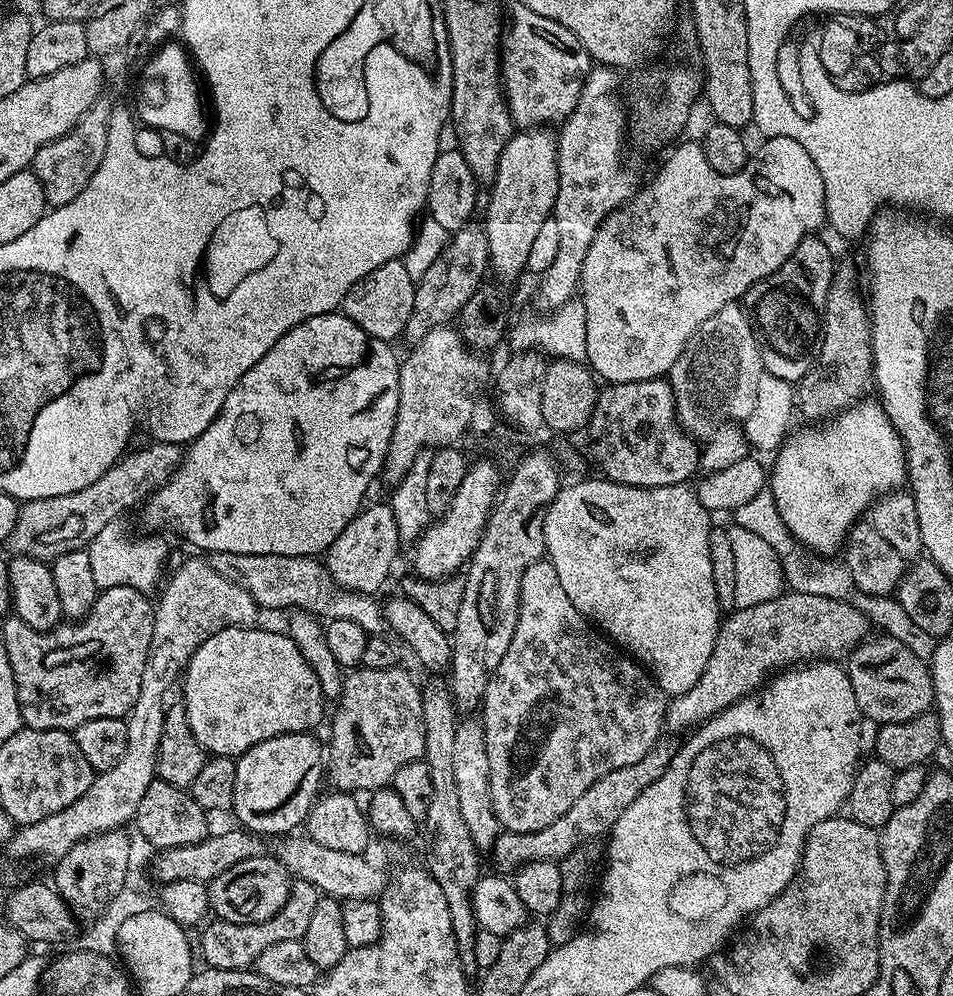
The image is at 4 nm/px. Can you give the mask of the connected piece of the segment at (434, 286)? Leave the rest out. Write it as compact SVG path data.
M472 222L467 228L459 228L458 231L451 233L448 245L440 251L438 258L434 258L430 270L426 270L426 274L422 274L422 278L416 281L414 310L410 310L410 322L406 322L403 339L408 340L409 345L413 345L426 338L430 330L451 325L459 317L462 306L466 306L466 302L470 302L472 295L485 283L484 272L486 276L488 271L488 239L483 227L479 223Z

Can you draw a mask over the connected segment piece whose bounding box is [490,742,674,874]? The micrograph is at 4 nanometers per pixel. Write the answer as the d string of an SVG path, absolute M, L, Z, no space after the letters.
M657 742L644 757L634 762L634 766L622 766L622 770L610 770L610 774L602 774L602 778L598 778L598 782L594 782L590 790L584 791L582 798L578 798L578 802L574 802L574 806L570 806L570 810L566 810L562 818L550 822L550 826L542 826L542 830L533 832L501 831L495 846L490 849L493 862L500 867L497 869L501 873L512 874L530 862L539 860L559 862L566 858L566 854L578 850L578 846L607 837L612 831L614 822L622 818L622 810L626 810L626 806L630 806L630 802L634 802L634 798L638 798L638 794L642 794L642 790L646 790L650 782L658 782L658 778L662 778L674 751L673 745L664 743Z

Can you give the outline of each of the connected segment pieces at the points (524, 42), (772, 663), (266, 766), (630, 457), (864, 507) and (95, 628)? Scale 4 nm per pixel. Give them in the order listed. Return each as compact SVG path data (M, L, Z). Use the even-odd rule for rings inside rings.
M518 2L513 3L512 17L507 17L506 24L500 49L500 83L504 86L504 98L508 102L513 125L520 130L529 126L562 125L574 106L578 106L578 94L582 94L582 86L594 67L591 54L574 34L570 34L570 30L566 30L566 26L550 18L542 18L542 14L534 14L534 10Z
M785 590L778 598L770 598L770 602L761 602L758 606L749 608L736 608L731 614L723 617L718 638L714 642L714 650L710 650L710 662L706 662L706 670L702 670L698 682L694 682L694 686L690 686L686 694L669 699L668 709L664 715L665 729L669 733L671 731L687 733L761 687L769 674L785 666L796 666L801 662L821 658L833 662L843 661L859 644L863 644L869 635L869 620L852 604L819 597L816 594Z
M291 732L275 736L269 740L258 742L250 750L246 750L236 760L236 773L234 774L234 802L230 809L231 815L236 815L236 820L241 829L253 834L283 837L285 834L292 834L296 828L305 823L308 819L308 811L316 803L321 795L320 780L326 776L326 752L315 740L312 732Z
M667 379L601 387L586 429L586 435L592 439L592 460L600 467L599 475L639 488L688 484L700 467L702 448L679 426L676 399Z
M861 399L835 413L833 420L836 420L833 424L797 427L791 434L784 436L779 445L781 448L776 452L776 461L772 466L770 464L770 491L774 506L793 539L813 554L832 554L835 548L837 551L850 529L863 517L860 515L863 512L865 515L881 496L897 491L905 483L908 474L904 441L896 433L895 426L888 421L884 407L875 399Z
M115 586L101 591L96 597L90 614L75 622L61 622L48 632L39 632L15 614L9 615L4 624L2 643L10 658L14 686L18 694L21 721L38 730L75 730L90 718L124 718L138 698L142 686L142 669L146 667L146 654L150 650L154 604L145 593L130 586Z

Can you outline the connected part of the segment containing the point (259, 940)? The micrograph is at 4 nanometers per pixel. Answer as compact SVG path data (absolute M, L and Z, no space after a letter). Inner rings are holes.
M296 880L292 885L292 893L288 896L286 906L261 924L226 924L212 922L198 940L198 952L204 955L203 963L210 968L234 970L235 968L251 969L256 959L266 950L266 946L274 946L274 942L287 940L303 941L306 926L310 926L310 918L314 918L314 910L318 906L322 893L310 882Z

